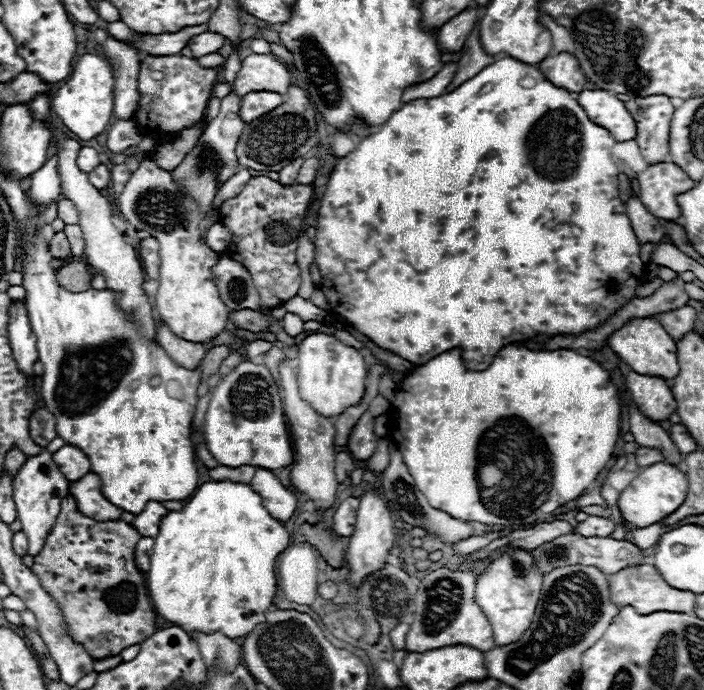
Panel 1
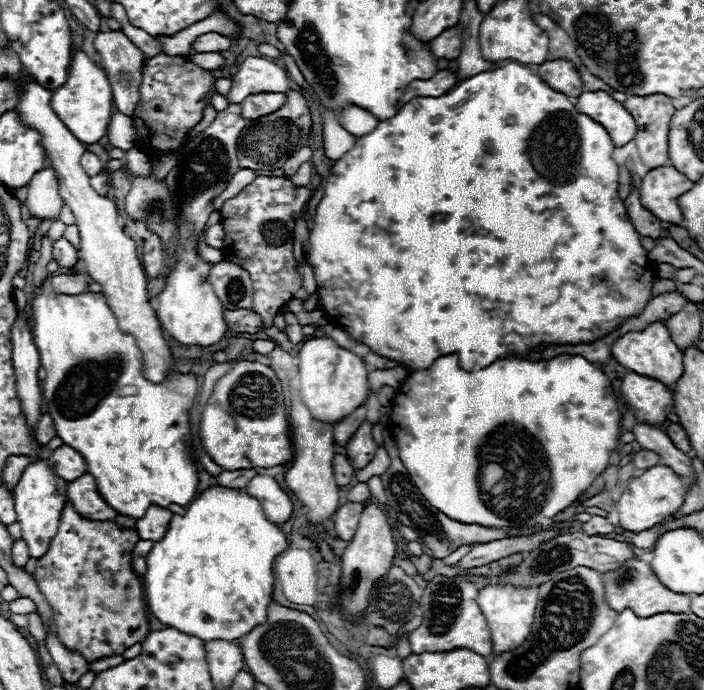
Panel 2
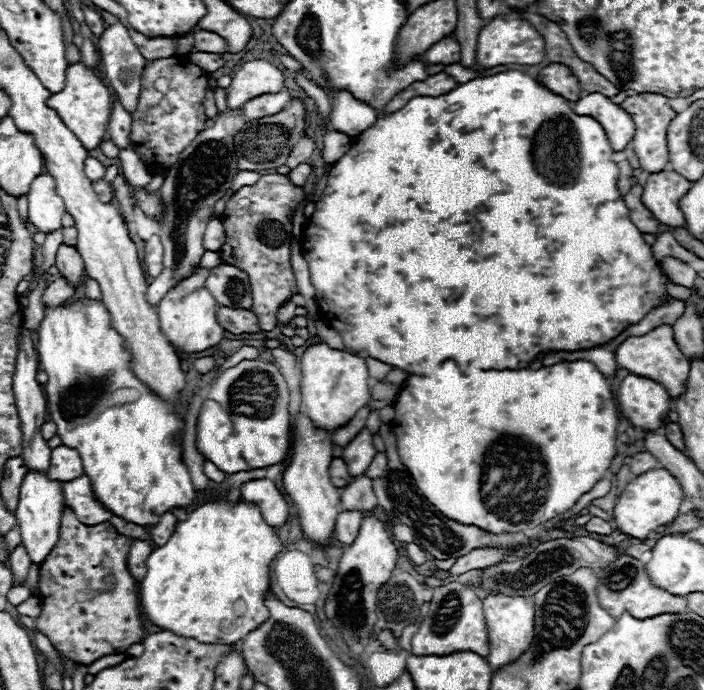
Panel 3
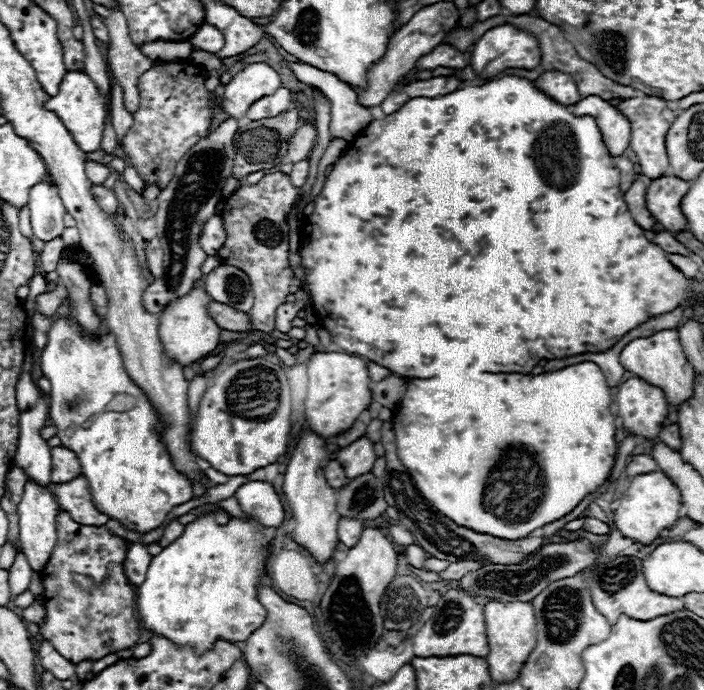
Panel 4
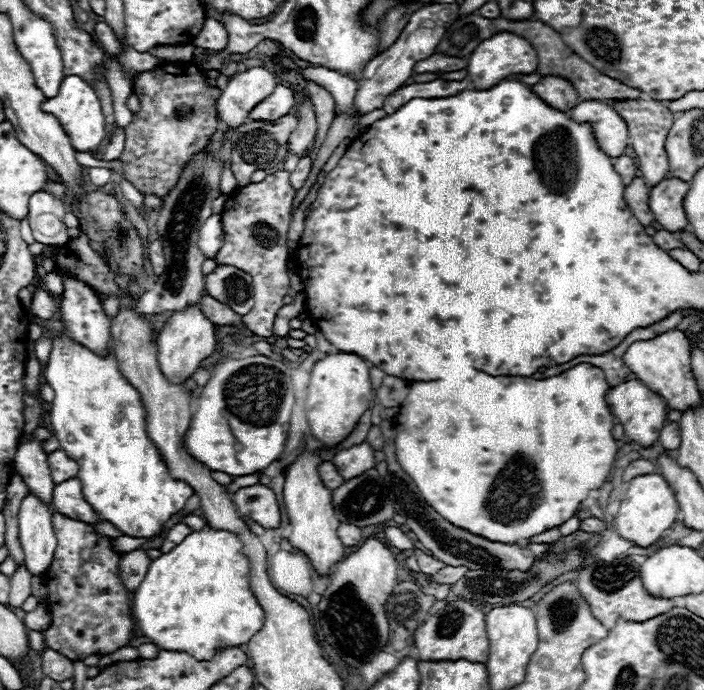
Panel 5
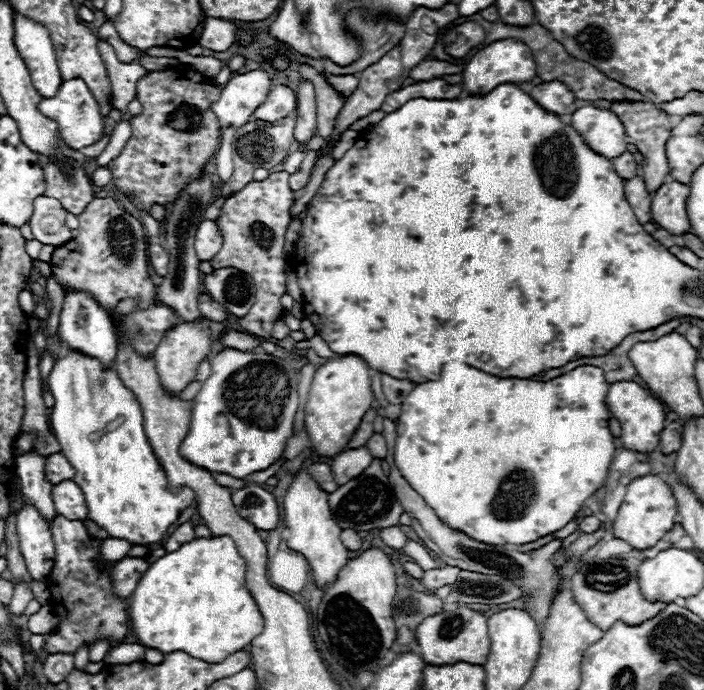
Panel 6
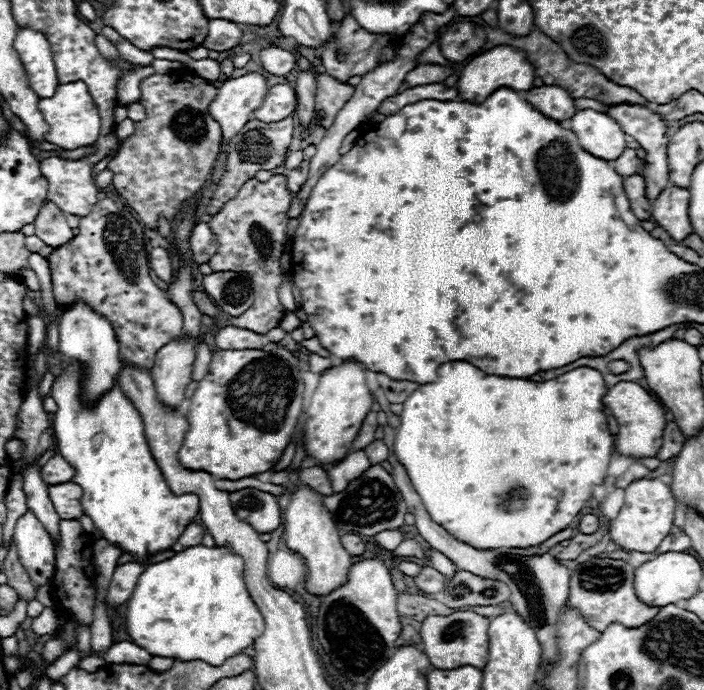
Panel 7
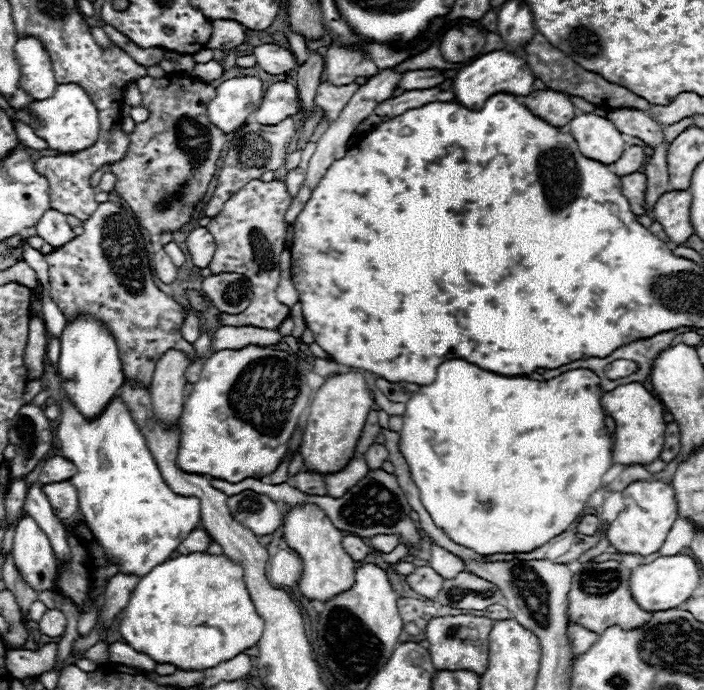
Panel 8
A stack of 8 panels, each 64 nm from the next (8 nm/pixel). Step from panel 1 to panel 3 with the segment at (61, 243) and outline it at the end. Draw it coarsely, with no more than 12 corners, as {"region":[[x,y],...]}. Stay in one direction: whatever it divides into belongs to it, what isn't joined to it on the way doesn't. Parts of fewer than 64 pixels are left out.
{"region":[[60,244],[56,268],[72,284],[86,280],[84,262],[74,246]]}

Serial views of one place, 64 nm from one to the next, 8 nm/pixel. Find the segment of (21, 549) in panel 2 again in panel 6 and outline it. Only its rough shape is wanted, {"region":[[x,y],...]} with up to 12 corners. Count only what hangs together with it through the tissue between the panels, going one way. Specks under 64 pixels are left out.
{"region":[[14,582],[12,602],[8,604],[12,616],[24,614],[32,600],[26,582]]}

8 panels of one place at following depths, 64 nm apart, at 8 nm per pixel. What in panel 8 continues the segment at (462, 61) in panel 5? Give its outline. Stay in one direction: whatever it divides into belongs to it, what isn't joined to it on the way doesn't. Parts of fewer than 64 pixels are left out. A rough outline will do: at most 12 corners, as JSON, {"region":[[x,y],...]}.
{"region":[[410,70],[400,88],[432,88],[448,78],[446,70]]}

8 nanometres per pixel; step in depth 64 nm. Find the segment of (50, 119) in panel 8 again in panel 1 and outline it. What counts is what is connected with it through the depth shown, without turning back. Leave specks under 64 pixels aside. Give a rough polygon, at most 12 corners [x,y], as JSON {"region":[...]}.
{"region":[[84,54],[52,94],[52,110],[82,140],[112,120],[114,70]]}

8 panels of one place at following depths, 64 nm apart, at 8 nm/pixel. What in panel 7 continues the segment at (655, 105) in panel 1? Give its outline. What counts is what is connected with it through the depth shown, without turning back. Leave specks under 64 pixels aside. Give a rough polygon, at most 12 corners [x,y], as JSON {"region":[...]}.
{"region":[[638,104],[608,114],[646,152],[642,176],[654,200],[668,182],[668,122]]}

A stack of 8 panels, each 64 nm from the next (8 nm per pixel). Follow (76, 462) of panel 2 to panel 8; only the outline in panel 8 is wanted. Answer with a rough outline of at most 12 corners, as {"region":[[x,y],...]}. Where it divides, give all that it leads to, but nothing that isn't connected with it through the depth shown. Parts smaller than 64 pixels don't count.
{"region":[[52,456],[40,470],[42,484],[64,482],[76,466],[62,456]]}

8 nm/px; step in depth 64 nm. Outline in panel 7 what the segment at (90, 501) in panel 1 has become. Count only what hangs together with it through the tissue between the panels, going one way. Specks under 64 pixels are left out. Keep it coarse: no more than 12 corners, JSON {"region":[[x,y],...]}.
{"region":[[74,482],[48,486],[62,520],[84,516],[82,488]]}

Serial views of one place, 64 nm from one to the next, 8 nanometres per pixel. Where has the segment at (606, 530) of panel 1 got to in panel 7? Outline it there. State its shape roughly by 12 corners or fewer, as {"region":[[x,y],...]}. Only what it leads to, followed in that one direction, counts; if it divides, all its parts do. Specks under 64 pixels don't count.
{"region":[[582,516],[578,530],[592,534],[598,530],[598,516]]}

